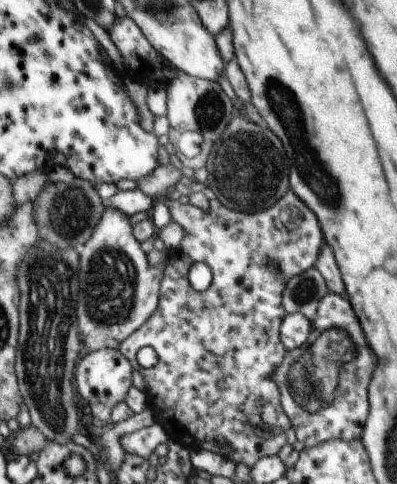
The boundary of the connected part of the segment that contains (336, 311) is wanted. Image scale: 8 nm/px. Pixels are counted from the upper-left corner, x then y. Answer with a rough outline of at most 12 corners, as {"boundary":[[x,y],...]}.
{"boundary":[[348,297],[319,301],[273,374],[309,448],[362,438],[373,352]]}

